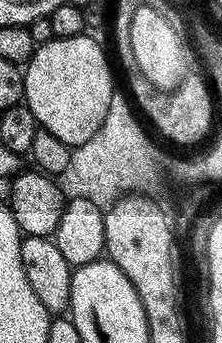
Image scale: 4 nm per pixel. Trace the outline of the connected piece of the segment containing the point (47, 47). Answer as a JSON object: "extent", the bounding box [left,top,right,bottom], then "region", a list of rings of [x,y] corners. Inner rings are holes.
{"extent":[23,37,113,148],"region":[[[87,37],[52,38],[44,46],[36,46],[35,55],[27,63],[23,76],[25,105],[31,109],[42,129],[53,132],[57,140],[72,148],[83,144],[97,132],[109,111],[110,98],[113,95],[111,66],[107,63],[107,54],[93,39]]]}

